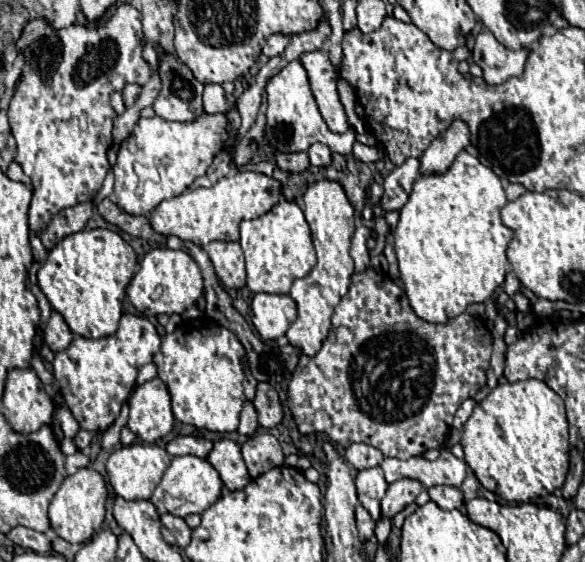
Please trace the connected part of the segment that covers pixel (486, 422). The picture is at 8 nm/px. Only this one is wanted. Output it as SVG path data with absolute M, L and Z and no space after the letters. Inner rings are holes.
M541 380L499 384L475 406L461 436L465 462L477 480L507 502L529 502L559 490L569 472L569 432L563 400Z

